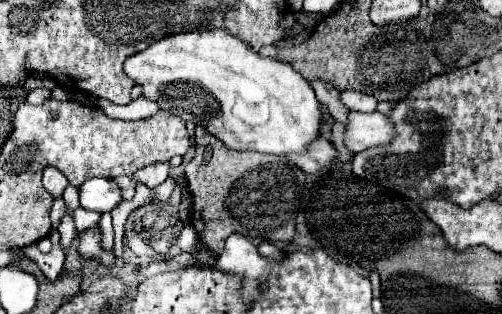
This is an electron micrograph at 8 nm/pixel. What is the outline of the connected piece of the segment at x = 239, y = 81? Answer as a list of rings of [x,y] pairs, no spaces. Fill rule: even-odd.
[[[193,30],[171,34],[157,40],[153,46],[129,56],[123,64],[123,72],[135,86],[141,86],[141,96],[159,104],[161,110],[173,112],[185,122],[199,124],[217,136],[225,146],[233,150],[255,150],[261,154],[289,154],[305,152],[307,144],[319,136],[321,110],[311,84],[293,70],[293,66],[263,58],[251,46],[229,34],[227,30]]]

